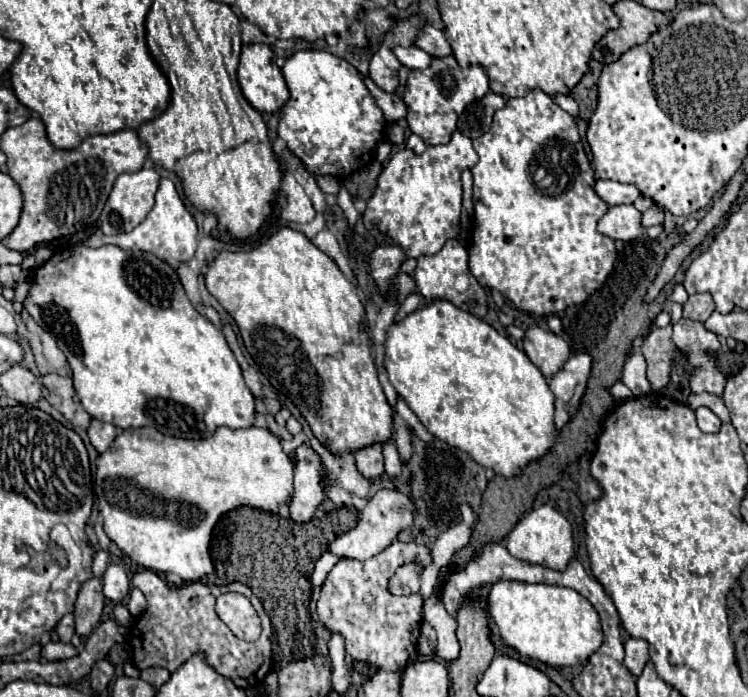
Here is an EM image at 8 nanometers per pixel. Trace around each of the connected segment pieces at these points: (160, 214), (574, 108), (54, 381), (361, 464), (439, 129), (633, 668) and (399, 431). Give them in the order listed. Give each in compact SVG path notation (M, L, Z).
M163 178L159 182L159 190L155 194L155 206L147 214L147 218L129 234L117 234L117 236L105 236L105 234L95 234L87 240L89 246L101 246L101 244L117 244L121 248L137 248L143 252L153 252L157 258L165 260L173 268L181 266L183 262L191 260L197 248L197 224L193 216L187 212L185 204L181 202L175 184L169 178Z
M555 96L555 102L557 102L565 112L569 112L571 116L579 116L579 106L577 106L577 102L575 102L571 96Z
M45 374L41 376L41 390L43 390L43 398L55 408L59 410L65 420L69 420L73 426L79 428L87 428L91 422L91 416L83 410L83 406L73 402L73 380L71 378L63 378L59 374Z
M373 444L373 446L367 446L359 452L355 452L355 462L357 462L357 470L361 472L363 478L367 478L367 480L379 478L383 474L381 444Z
M453 56L433 58L431 66L425 70L411 70L405 86L405 104L407 104L407 124L413 134L421 136L425 144L447 144L457 126L457 116L465 106L489 90L489 80L485 68L471 66L461 68Z
M627 638L625 640L625 660L623 660L623 664L635 676L639 676L643 672L643 666L649 660L649 648L647 646L649 644L641 638Z
M401 424L395 426L395 446L397 446L397 452L399 452L401 464L405 464L411 456L411 434Z

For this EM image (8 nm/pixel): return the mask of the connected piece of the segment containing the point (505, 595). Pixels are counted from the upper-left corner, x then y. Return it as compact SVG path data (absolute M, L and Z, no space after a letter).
M499 580L491 586L487 602L501 640L521 656L541 660L549 666L583 664L603 642L597 610L573 588Z

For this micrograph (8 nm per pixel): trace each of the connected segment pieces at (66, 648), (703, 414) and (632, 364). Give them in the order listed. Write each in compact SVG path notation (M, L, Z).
M47 642L41 648L41 656L45 660L67 660L77 654L79 654L77 648L73 648L71 644L63 644L63 642Z
M697 408L695 414L697 414L697 424L703 432L717 432L719 430L721 420L709 408Z
M633 352L623 368L623 384L633 392L633 396L647 396L653 392L645 376L645 358L641 352Z

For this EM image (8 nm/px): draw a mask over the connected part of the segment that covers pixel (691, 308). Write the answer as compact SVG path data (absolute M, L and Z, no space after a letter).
M709 292L703 294L693 294L689 296L689 300L683 304L683 316L689 320L699 320L705 322L713 312L713 298L709 296Z

